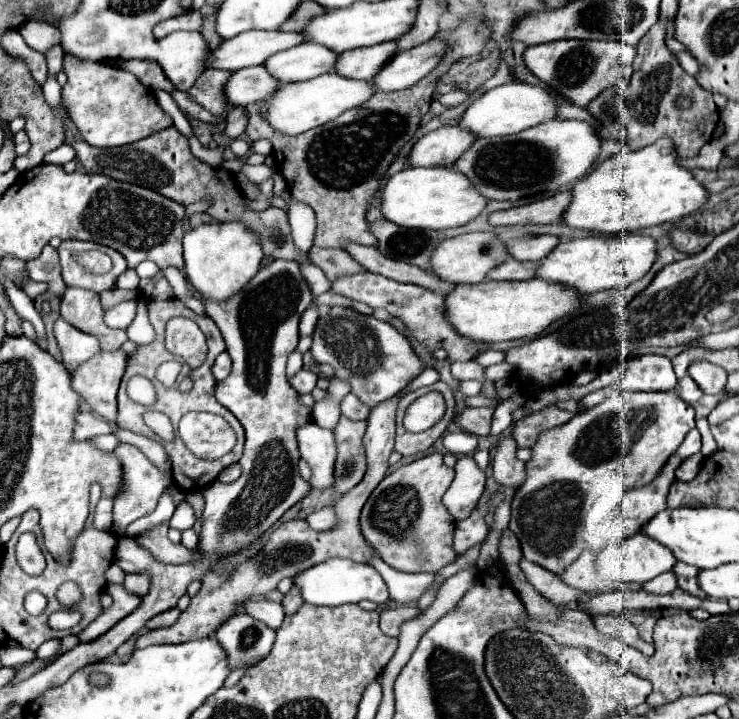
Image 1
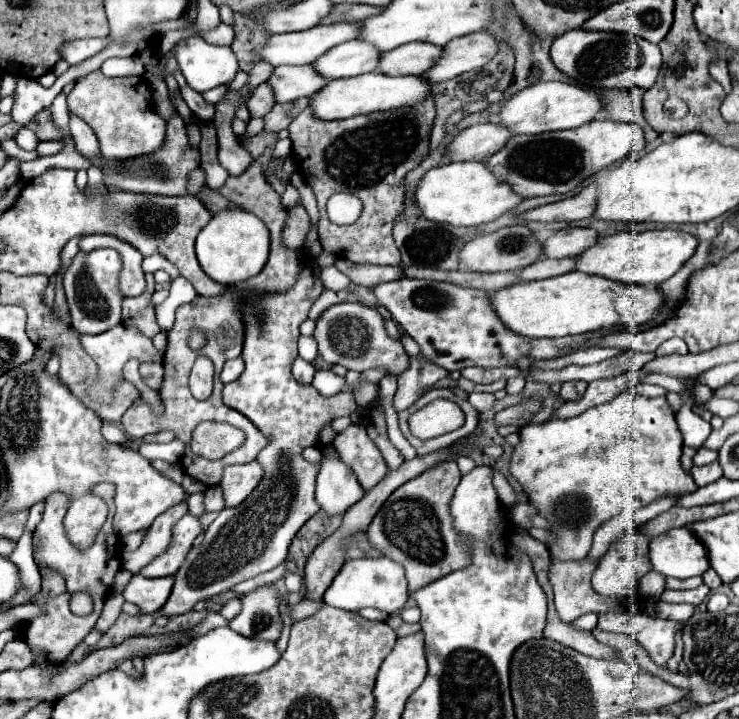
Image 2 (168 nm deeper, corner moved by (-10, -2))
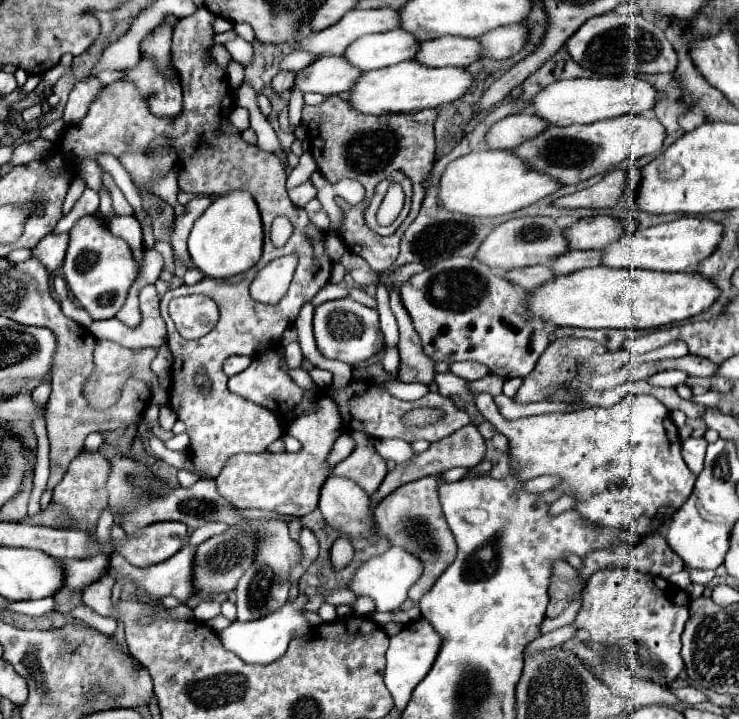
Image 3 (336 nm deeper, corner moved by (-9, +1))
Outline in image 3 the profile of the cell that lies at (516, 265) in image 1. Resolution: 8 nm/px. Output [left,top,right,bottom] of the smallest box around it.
[549,249,603,275]

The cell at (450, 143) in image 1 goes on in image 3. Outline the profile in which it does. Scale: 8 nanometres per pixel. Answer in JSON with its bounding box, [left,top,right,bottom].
[487,113,547,149]

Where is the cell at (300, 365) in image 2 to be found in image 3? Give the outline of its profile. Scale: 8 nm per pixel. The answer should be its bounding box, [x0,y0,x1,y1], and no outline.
[285,341,303,367]

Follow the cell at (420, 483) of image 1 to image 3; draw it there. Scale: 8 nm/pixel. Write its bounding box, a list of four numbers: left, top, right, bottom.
[373,475,457,603]

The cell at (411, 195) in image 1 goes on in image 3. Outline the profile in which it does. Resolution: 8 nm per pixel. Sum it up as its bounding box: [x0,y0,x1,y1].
[439,149,563,217]

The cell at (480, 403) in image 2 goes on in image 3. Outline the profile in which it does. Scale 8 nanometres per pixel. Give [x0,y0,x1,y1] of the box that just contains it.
[475,393,697,539]

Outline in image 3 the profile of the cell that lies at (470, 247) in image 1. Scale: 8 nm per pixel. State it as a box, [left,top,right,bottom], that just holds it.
[477,217,569,271]

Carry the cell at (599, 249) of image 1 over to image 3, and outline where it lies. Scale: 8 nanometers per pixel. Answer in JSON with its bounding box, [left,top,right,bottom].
[603,217,723,271]

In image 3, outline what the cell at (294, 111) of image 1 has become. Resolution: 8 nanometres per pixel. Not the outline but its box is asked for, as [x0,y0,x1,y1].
[351,61,473,115]

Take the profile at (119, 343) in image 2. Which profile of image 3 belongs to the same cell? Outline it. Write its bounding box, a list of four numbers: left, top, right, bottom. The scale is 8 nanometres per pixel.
[85,339,167,409]

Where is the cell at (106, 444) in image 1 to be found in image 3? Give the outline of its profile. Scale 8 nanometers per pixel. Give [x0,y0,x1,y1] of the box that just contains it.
[165,433,189,451]

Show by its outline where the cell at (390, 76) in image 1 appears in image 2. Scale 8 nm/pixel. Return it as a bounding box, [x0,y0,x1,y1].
[424,32,498,84]

